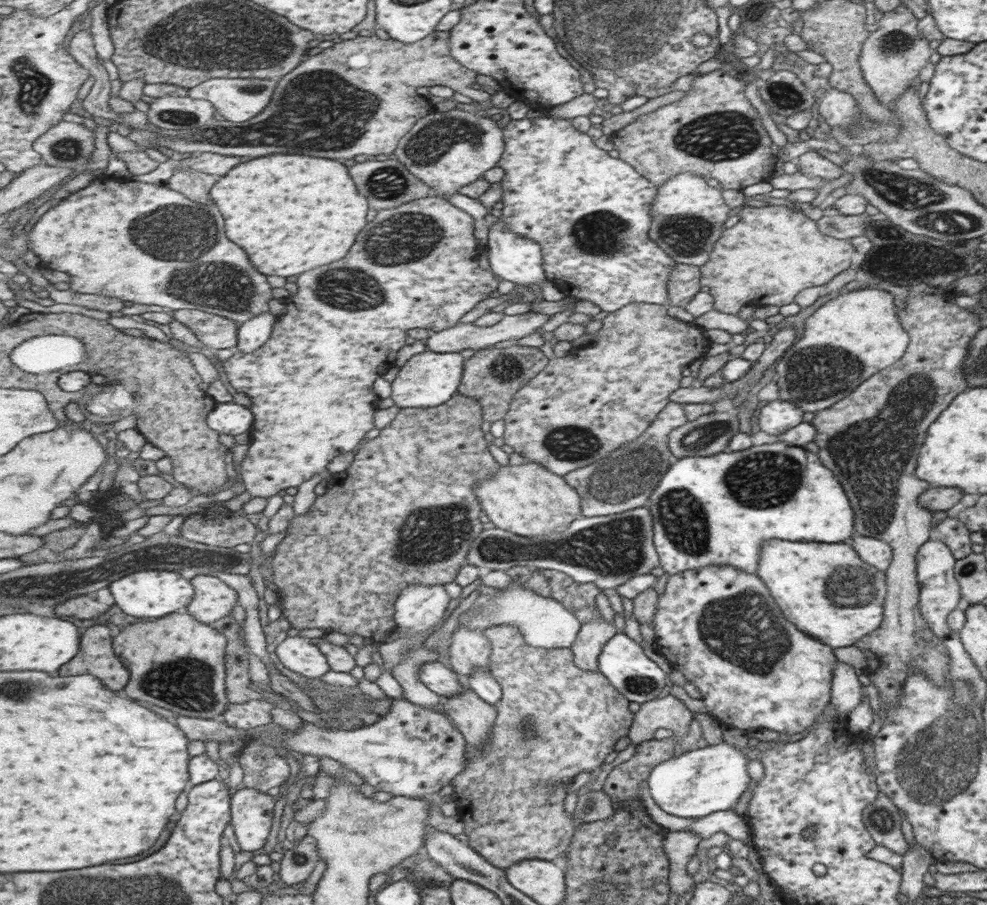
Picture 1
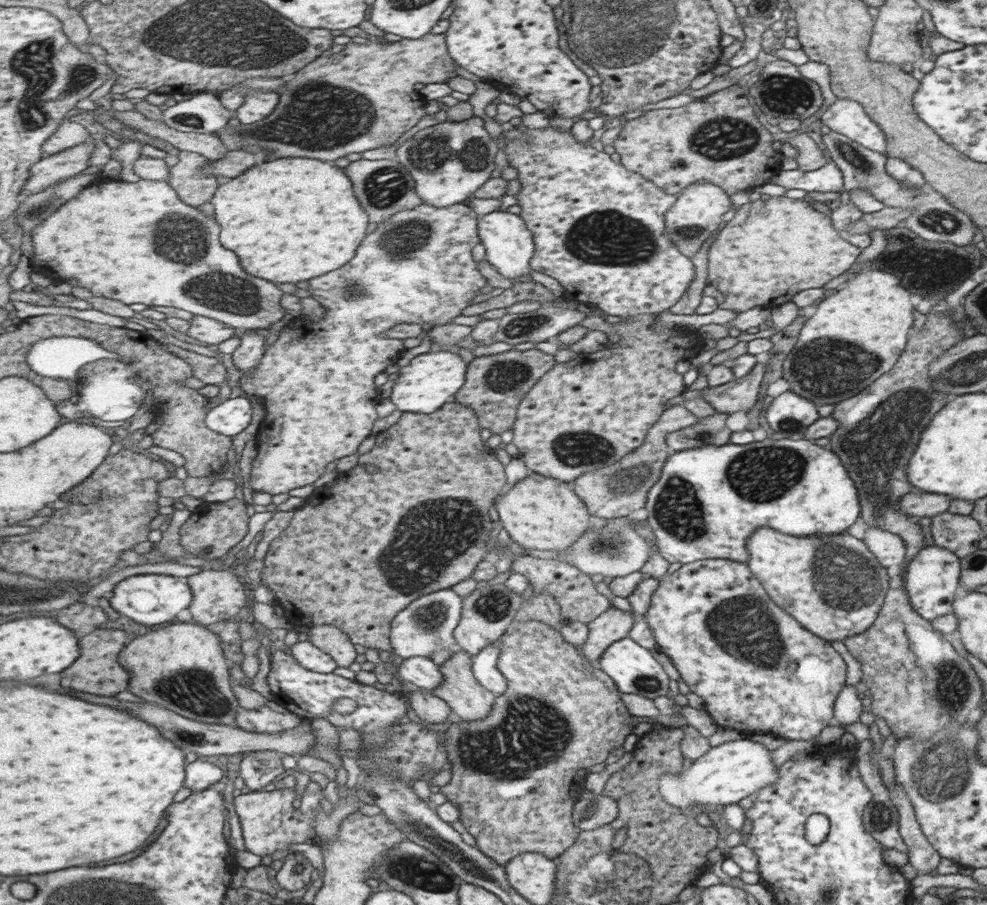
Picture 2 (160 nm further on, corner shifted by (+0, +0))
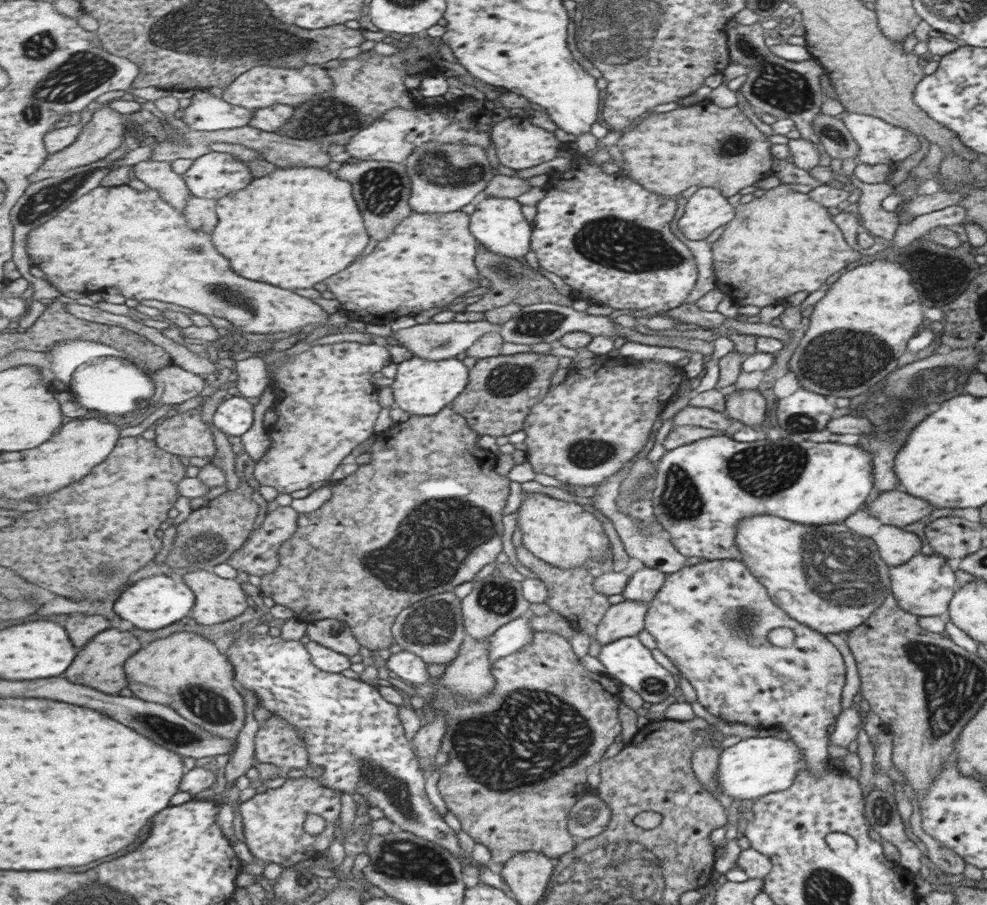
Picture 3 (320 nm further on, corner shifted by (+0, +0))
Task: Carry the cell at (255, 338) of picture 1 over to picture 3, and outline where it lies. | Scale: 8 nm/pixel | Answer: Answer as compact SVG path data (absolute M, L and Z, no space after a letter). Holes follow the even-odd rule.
M247 357L236 363L238 391L242 397L258 398L271 387L265 357Z

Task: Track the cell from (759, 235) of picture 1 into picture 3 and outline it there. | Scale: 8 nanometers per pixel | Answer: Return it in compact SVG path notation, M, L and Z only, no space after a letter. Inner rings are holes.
M780 184L751 202L738 203L736 217L710 244L715 286L732 300L758 307L780 304L785 302L785 298L793 298L795 292L817 290L827 276L860 259L857 252L847 246L839 227L831 222L826 208L809 199L808 194L799 194L787 187Z

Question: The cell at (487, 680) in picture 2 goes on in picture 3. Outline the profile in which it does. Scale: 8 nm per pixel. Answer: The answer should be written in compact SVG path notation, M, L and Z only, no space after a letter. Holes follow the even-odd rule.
M527 614L501 625L489 637L490 664L496 659L519 650L531 642L534 630L528 625Z

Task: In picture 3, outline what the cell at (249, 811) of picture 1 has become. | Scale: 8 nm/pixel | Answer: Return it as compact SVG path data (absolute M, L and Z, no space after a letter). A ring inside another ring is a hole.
M286 778L280 787L257 793L240 804L239 812L243 820L245 843L259 861L275 862L284 869L293 867L301 860L316 858L335 840L337 820L341 816L343 806L341 798L342 791L330 789L316 779ZM309 814L321 814L321 818L327 818L329 828L323 832L323 836L315 838L314 835L309 835L309 830L305 830L305 818L309 818Z

